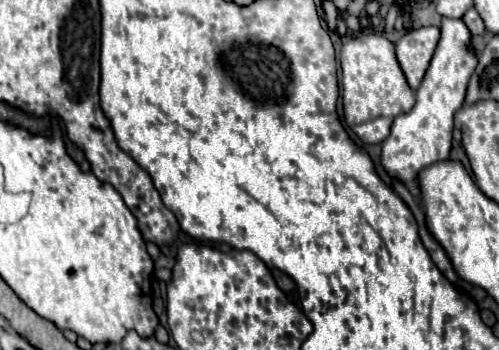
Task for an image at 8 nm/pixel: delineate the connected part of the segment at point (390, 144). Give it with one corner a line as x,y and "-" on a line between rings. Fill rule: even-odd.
442,17
440,25
442,37
430,61
430,67
422,79
422,85
416,91
416,105
412,111
398,115
392,123
392,133
382,143
382,163
388,175
400,179
414,197
420,197
418,191
418,171
436,161
450,157
452,147
454,114
464,103
466,85
476,69
476,53
472,47
472,33
462,19

